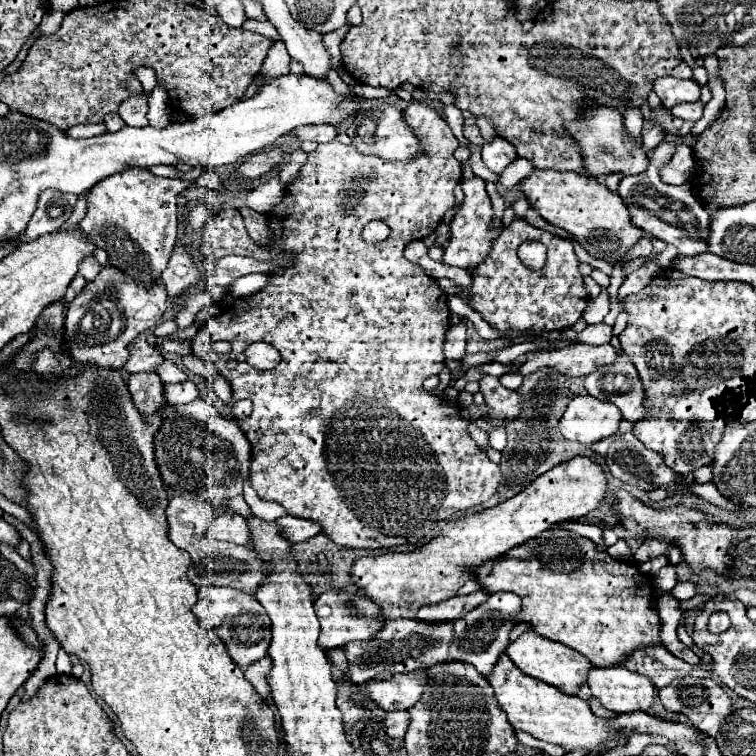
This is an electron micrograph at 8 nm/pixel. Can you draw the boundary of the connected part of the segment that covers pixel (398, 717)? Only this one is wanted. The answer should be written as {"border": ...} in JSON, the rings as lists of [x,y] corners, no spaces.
{"border":[[[388,712],[382,718],[382,726],[384,726],[386,734],[390,738],[396,738],[396,740],[402,740],[404,738],[408,724],[410,724],[410,714],[408,712],[394,712],[394,714]]]}

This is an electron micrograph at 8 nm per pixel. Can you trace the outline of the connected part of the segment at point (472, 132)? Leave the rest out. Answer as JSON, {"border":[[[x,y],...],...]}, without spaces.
{"border":[[[474,124],[474,126],[464,126],[464,136],[478,148],[484,146],[484,138],[480,136],[480,128]]]}

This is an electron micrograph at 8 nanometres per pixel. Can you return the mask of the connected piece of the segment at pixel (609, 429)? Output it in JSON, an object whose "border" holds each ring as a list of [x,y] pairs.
{"border":[[[590,394],[570,400],[560,418],[560,432],[566,440],[592,446],[618,432],[622,412],[610,402],[602,402]]]}

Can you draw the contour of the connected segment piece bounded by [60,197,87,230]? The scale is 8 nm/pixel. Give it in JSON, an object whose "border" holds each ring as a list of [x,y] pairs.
{"border":[[[79,198],[73,213],[71,214],[71,217],[62,225],[62,228],[60,230],[70,230],[74,228],[74,226],[77,226],[78,223],[84,218],[87,211],[87,201],[86,199]]]}

